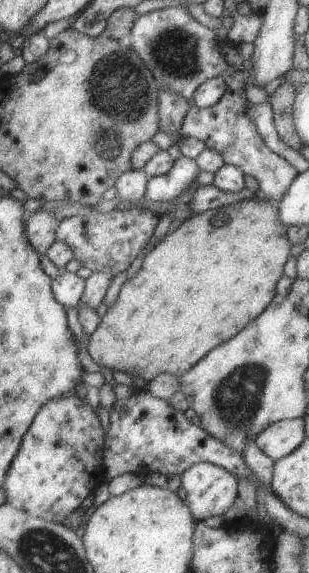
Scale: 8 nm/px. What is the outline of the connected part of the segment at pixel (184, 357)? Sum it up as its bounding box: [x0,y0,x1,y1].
[87,199,290,383]

